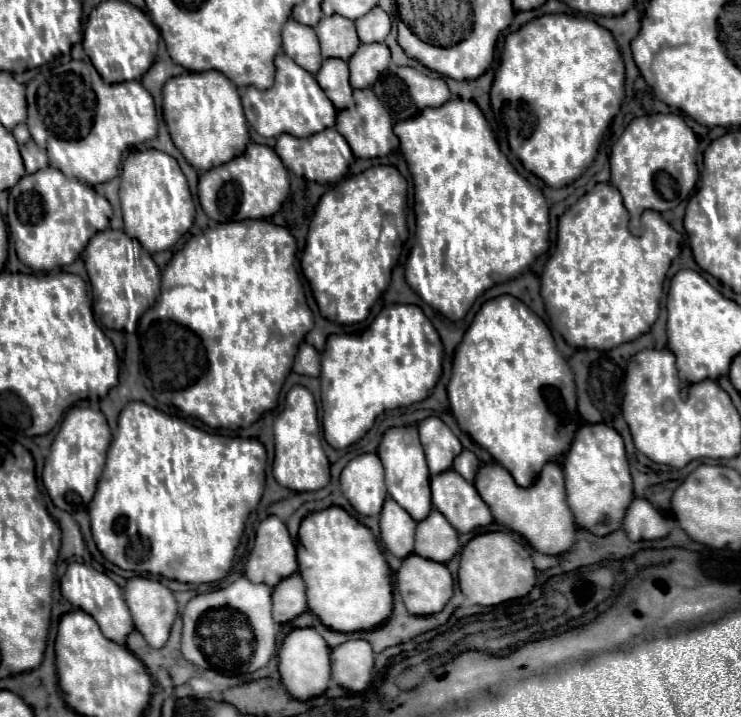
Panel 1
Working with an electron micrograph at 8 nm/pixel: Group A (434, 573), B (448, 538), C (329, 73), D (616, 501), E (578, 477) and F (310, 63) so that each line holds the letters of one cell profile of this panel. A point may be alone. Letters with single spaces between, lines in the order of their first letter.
A
B
C
D E
F

